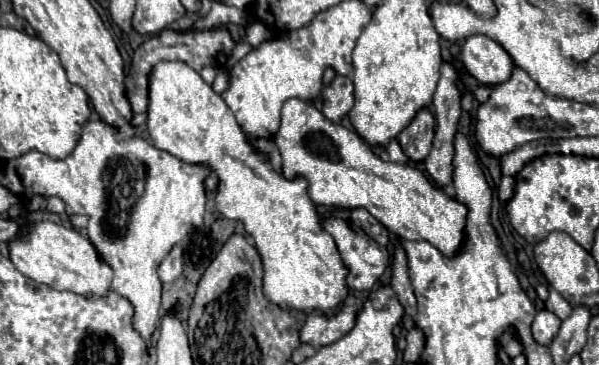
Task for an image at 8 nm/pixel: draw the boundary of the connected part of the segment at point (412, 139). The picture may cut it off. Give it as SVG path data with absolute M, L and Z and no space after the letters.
M421 109L411 125L399 133L397 141L401 143L403 153L413 161L423 161L431 151L435 133L435 119L429 109Z

